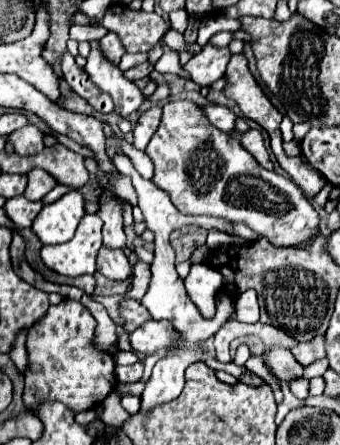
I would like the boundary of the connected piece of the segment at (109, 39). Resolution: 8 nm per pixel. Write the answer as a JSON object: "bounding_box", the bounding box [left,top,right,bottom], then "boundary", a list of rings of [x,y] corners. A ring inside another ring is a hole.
{"bounding_box":[101,33,125,63],"boundary":[[[107,33],[103,39],[101,39],[101,47],[103,47],[103,51],[105,51],[105,55],[107,55],[107,59],[111,61],[111,63],[119,63],[119,59],[123,57],[123,53],[125,53],[125,49],[121,47],[123,43],[119,41],[119,37],[115,35],[115,33]]]}

